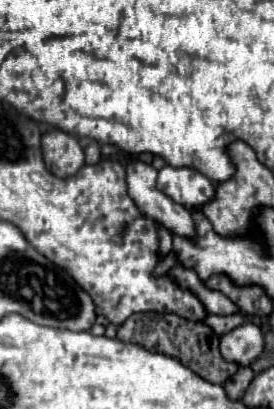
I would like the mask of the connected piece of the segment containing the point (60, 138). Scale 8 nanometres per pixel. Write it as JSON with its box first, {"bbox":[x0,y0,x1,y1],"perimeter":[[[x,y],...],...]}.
{"bbox":[42,128,84,178],"perimeter":[[[58,128],[42,136],[42,154],[46,168],[58,178],[70,178],[84,166],[84,150],[80,140]]]}

